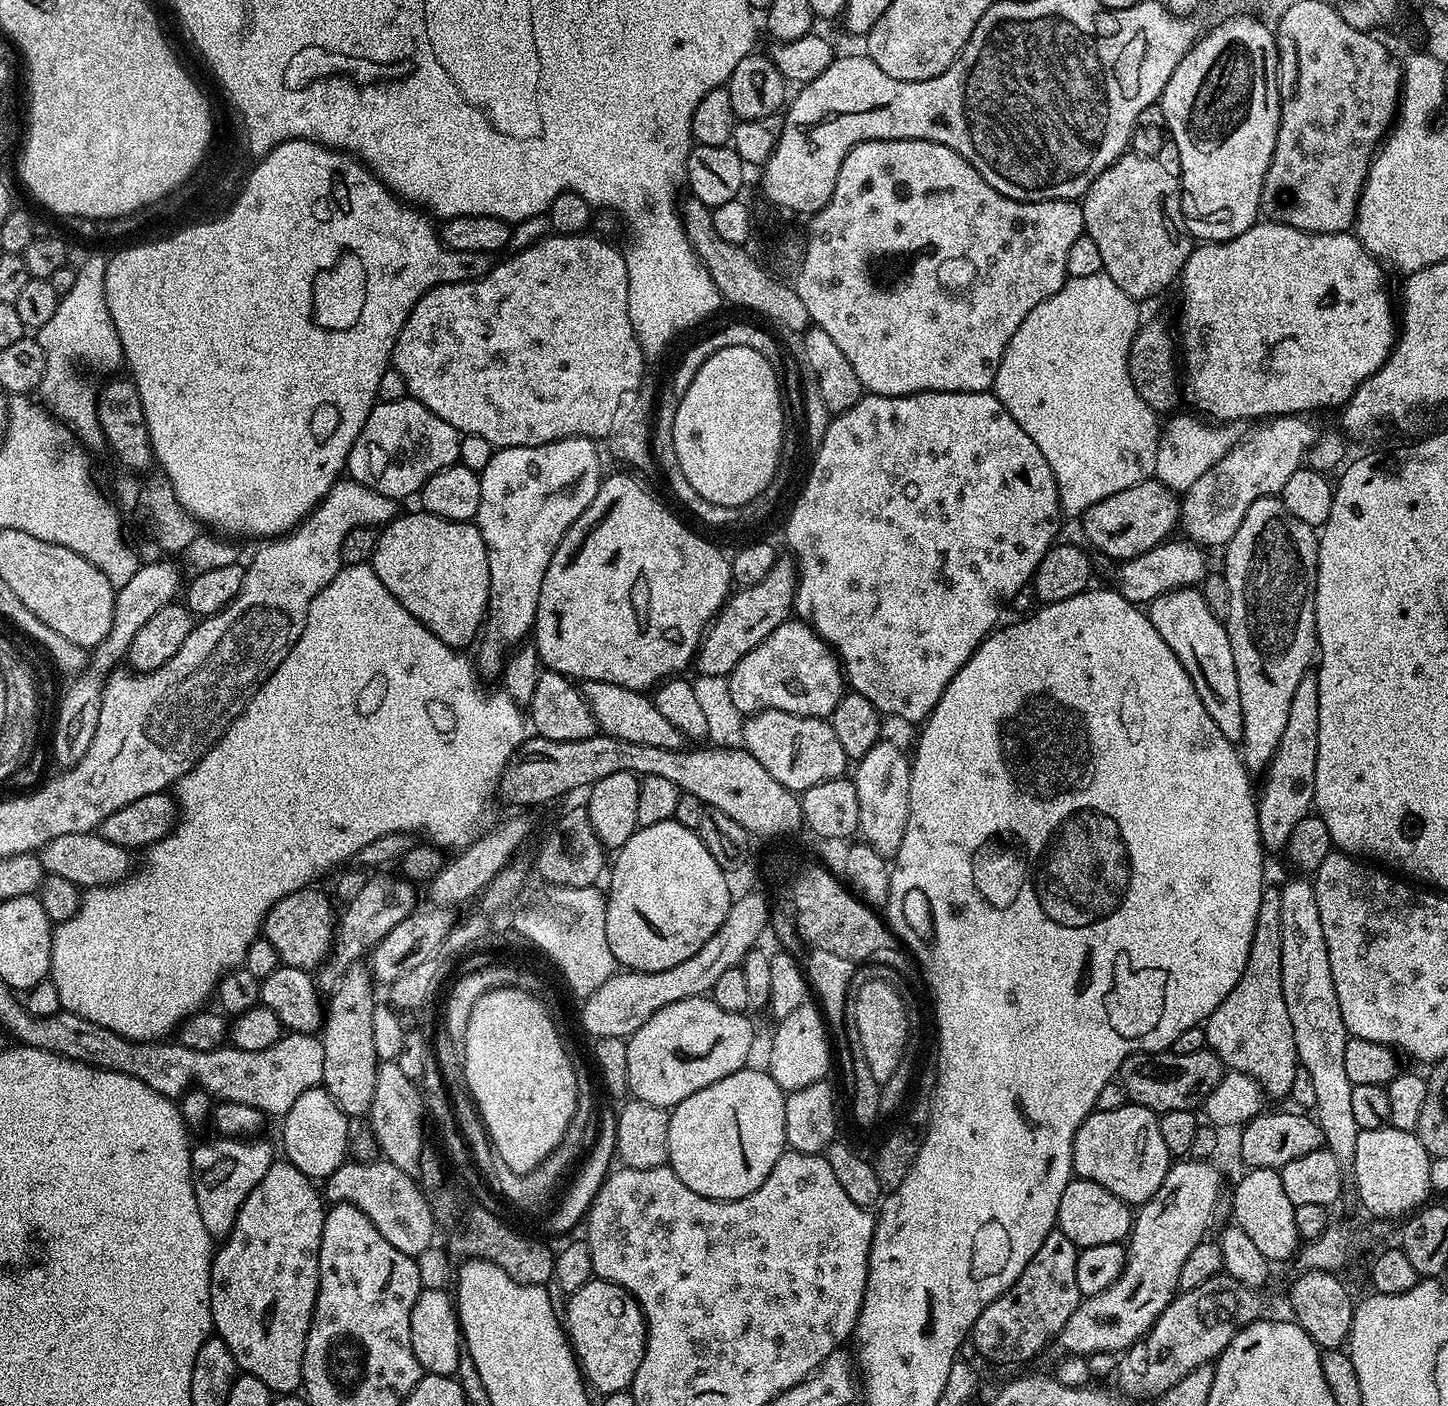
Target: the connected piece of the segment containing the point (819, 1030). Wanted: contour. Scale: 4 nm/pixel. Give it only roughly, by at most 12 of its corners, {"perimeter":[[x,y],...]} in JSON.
{"perimeter":[[806,1002],[775,1026],[766,1071],[785,1093],[829,1075],[821,1009]]}

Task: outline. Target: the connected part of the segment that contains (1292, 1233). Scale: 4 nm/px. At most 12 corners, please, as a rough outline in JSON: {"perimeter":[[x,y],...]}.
{"perimeter":[[1274,1168],[1232,1192],[1235,1227],[1270,1262],[1297,1255],[1296,1205]]}

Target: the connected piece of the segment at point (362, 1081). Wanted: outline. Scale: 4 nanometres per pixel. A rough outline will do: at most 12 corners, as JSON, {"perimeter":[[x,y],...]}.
{"perimeter":[[369,965],[331,989],[322,1086],[345,1116],[371,1109],[378,1005]]}

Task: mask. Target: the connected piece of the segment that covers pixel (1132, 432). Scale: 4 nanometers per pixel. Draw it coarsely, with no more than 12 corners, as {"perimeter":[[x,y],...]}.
{"perimeter":[[1103,271],[1014,330],[994,395],[1090,506],[1155,477],[1128,355],[1141,305]]}

